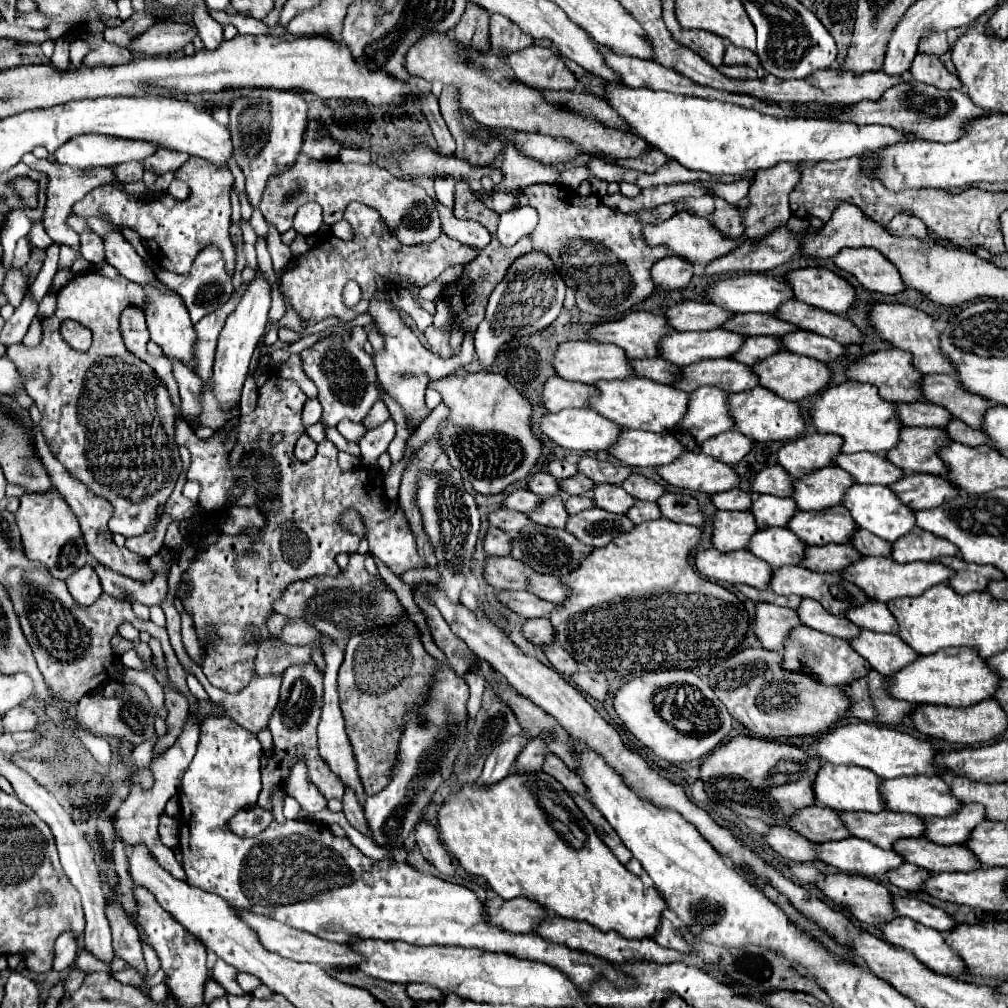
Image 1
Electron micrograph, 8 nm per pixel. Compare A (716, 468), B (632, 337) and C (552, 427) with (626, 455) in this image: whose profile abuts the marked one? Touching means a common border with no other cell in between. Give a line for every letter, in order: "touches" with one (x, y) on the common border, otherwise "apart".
A: touches (671, 461)
B: apart
C: touches (616, 441)

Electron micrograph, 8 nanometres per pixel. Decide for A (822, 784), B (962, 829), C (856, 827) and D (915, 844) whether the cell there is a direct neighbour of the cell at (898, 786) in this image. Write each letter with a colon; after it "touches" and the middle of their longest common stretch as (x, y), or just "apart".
A: touches (879, 795)
B: touches (944, 816)
C: touches (904, 812)
D: apart

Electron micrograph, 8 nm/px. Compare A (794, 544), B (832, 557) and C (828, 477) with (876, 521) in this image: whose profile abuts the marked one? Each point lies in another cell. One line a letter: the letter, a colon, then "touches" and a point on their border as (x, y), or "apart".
A: apart
B: apart
C: touches (845, 492)

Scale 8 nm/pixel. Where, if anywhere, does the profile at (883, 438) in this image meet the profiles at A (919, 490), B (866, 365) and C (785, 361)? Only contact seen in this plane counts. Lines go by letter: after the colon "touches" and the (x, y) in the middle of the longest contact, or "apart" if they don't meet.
A: apart
B: touches (877, 390)
C: touches (821, 390)

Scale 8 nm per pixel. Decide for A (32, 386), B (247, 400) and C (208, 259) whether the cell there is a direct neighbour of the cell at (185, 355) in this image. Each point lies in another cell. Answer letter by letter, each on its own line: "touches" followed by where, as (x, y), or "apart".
A: touches (144, 297)
B: apart
C: touches (184, 304)

